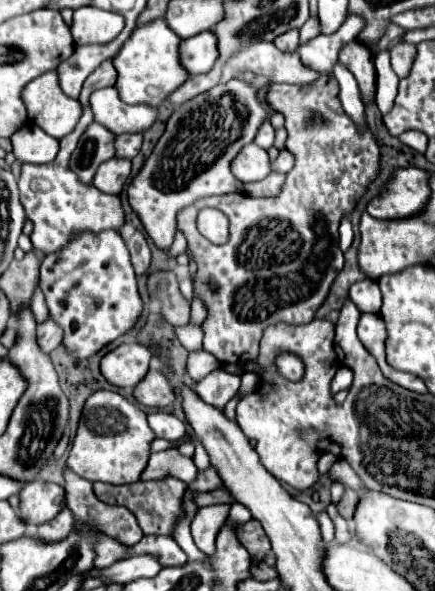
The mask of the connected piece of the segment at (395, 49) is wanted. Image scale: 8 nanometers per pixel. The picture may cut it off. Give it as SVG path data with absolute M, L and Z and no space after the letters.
M399 41L397 45L393 45L389 49L391 53L391 65L393 65L393 71L399 75L399 77L407 77L407 73L411 71L411 65L415 61L415 45L407 43L407 41Z

